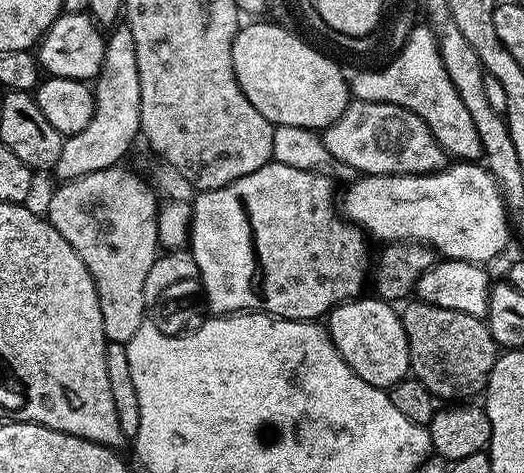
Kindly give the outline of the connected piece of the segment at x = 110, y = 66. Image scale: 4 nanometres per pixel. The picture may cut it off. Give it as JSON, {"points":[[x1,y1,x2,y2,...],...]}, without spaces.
{"points":[[116,25,107,32,104,45,104,60,102,69,94,80,94,94,96,96,96,108,94,117,86,129,67,136,62,145,62,153,58,153,58,161,54,168,57,180,67,181,77,179,90,173,98,173,107,167,115,167,123,164,124,154,135,145,140,134,140,102,142,101,142,89,138,89,138,57,134,53,134,33,126,25]]}

